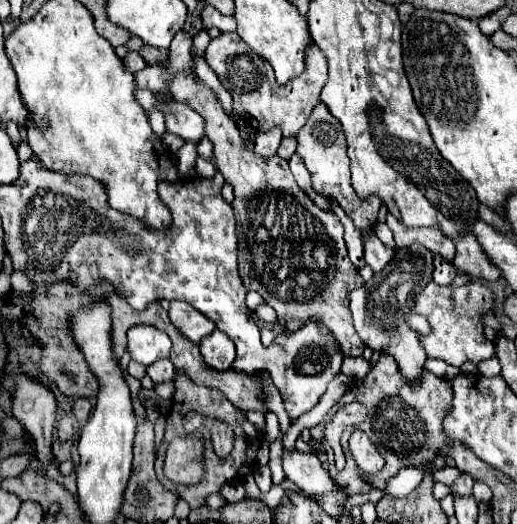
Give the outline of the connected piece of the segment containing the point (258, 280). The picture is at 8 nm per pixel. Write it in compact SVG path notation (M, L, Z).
M176 75L168 91L176 101L188 103L204 117L206 137L214 143L216 167L226 183L234 187L232 207L238 235L238 269L244 287L264 297L278 313L280 325L286 331L296 331L308 321L320 321L338 337L346 357L360 357L364 343L352 327L350 293L366 281L348 259L344 227L338 217L316 207L296 185L286 159L278 155L260 157L254 149L248 149L236 123L226 115L214 91L198 83L194 75Z

